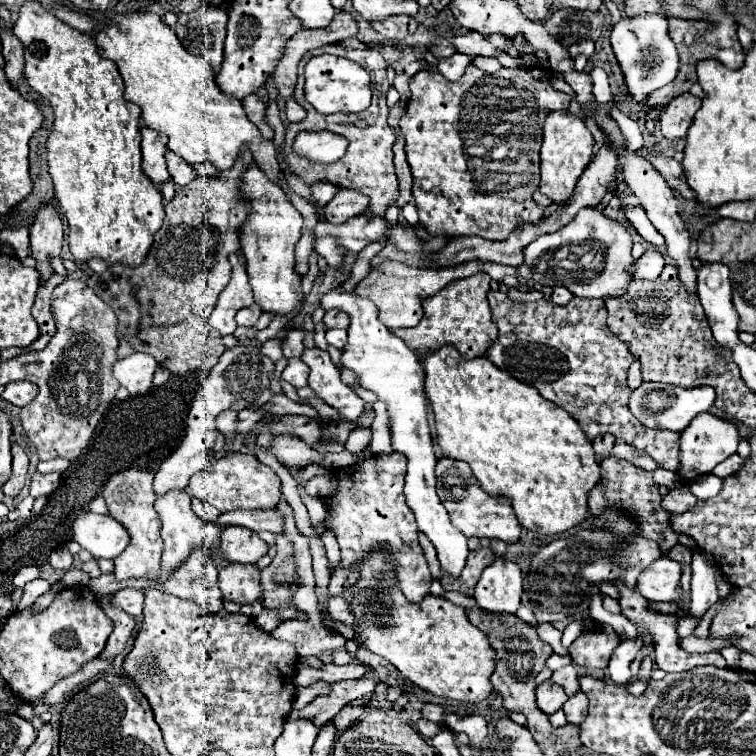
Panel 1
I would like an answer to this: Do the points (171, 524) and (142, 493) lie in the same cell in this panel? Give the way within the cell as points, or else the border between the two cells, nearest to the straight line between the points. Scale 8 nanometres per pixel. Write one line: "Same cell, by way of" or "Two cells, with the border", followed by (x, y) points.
Two cells, with the border (156, 495), (154, 508), (156, 509), (158, 518), (161, 522), (161, 535), (163, 540), (160, 578)

